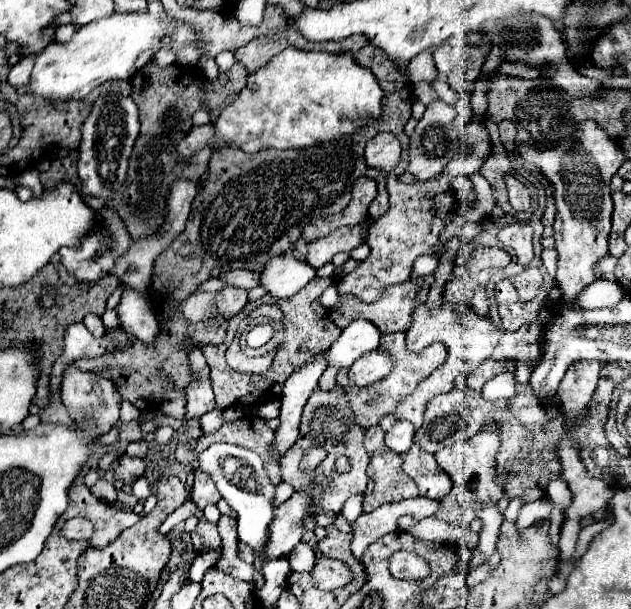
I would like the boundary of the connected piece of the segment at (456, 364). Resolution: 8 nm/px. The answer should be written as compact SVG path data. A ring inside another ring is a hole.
M443 304L443 308L433 308L431 314L423 314L423 322L421 328L417 328L417 338L409 338L407 342L407 350L417 352L419 348L425 348L427 344L431 344L433 340L441 340L449 352L447 360L443 362L443 366L439 366L439 370L435 370L435 374L431 374L429 378L425 378L415 390L413 394L409 394L407 398L403 398L403 402L399 402L399 406L395 408L393 416L395 418L405 418L409 420L415 428L421 428L423 424L423 412L427 402L437 396L437 394L445 394L453 388L453 382L459 374L469 374L473 370L479 368L479 364L491 356L493 348L497 346L501 338L501 332L491 324L489 318L479 318L473 312L459 312L459 316L453 312L451 306Z

